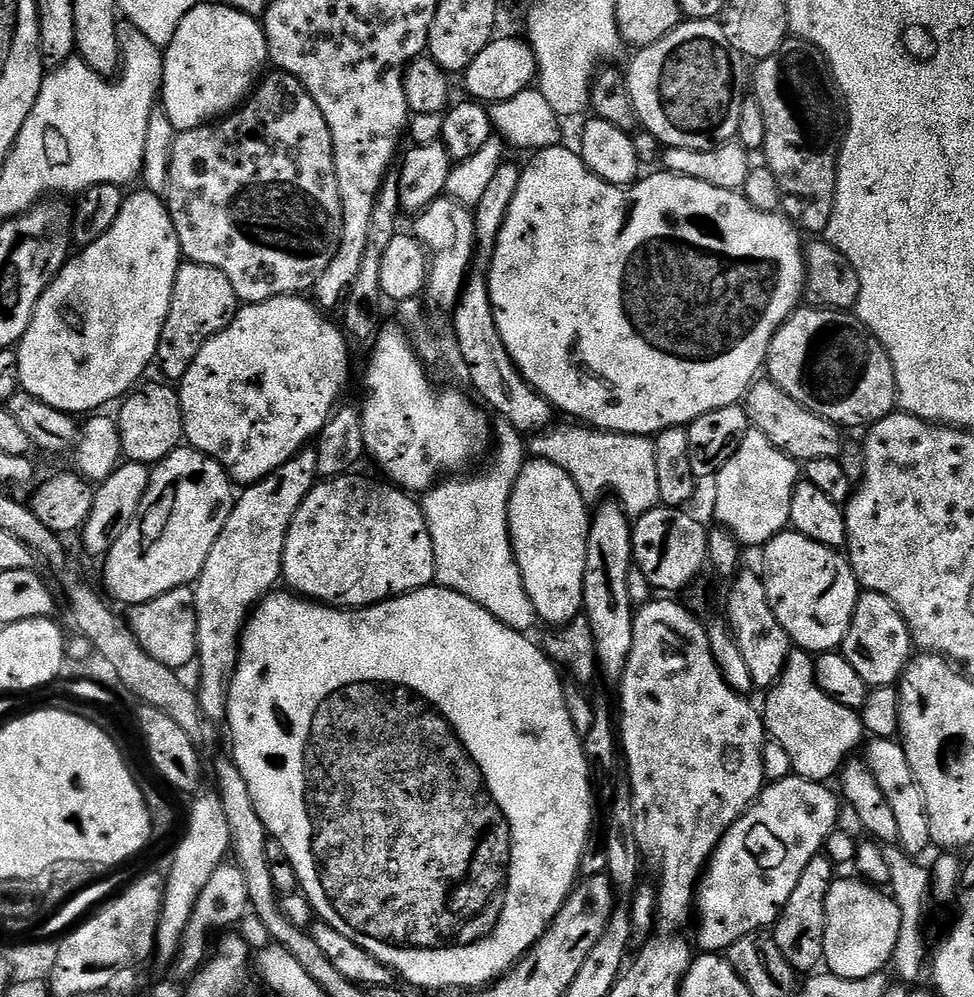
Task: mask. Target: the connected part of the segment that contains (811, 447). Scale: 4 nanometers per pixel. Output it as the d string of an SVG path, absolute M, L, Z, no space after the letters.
M760 378L753 383L746 393L746 407L751 427L762 430L762 434L766 434L766 438L770 438L770 442L774 442L778 450L797 462L839 457L842 451L841 429L794 402L794 398L786 394L786 390L779 388L770 379Z

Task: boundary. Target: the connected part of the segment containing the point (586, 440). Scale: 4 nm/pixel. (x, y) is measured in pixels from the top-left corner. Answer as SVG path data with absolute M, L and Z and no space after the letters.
M579 422L564 423L568 424L557 423L531 437L530 452L535 459L562 466L574 478L574 486L578 486L586 501L596 502L611 494L629 517L646 514L660 504L658 469L654 466L654 446L649 437L602 432Z

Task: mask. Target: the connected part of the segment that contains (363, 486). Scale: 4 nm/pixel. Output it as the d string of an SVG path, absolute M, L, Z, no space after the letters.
M345 474L324 478L317 482L306 494L302 506L298 506L298 514L290 522L290 530L286 534L286 546L282 554L282 580L291 591L305 600L314 600L318 604L331 604L334 608L369 608L371 604L380 604L383 600L393 600L396 596L405 596L407 592L417 592L419 588L429 587L436 578L436 559L434 558L434 542L430 538L430 530L426 526L423 507L416 504L409 493L393 486L391 483L379 484L376 480L367 480L357 474Z

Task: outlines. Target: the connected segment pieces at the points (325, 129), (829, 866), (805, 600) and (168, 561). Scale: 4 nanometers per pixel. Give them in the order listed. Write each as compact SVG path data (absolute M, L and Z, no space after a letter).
M279 70L270 72L259 81L258 87L239 110L223 117L219 122L203 124L200 128L179 133L175 137L177 140L172 144L172 157L168 160L166 207L172 213L172 221L176 223L181 253L191 263L205 264L222 270L234 286L237 301L244 304L266 302L279 296L295 296L307 293L307 288L308 291L315 289L318 278L322 278L322 270L330 266L334 254L338 254L338 246L344 240L344 204L340 200L340 186L336 177L336 151L332 145L330 126L326 126L326 118L322 118L318 102L314 102L314 98L304 89L298 78Z
M827 854L812 856L810 862L806 862L806 870L802 870L802 878L798 878L798 886L794 886L794 894L790 894L771 929L770 935L778 942L778 950L782 950L786 962L790 962L797 974L812 974L821 967L826 934L826 898L837 876L837 865Z
M795 530L780 532L763 545L763 552L766 598L789 640L813 654L839 649L850 630L854 606L862 591L847 555Z
M181 446L173 450L167 458L151 469L146 494L126 530L114 542L107 556L103 557L104 588L103 591L113 601L131 606L145 604L175 588L195 585L202 574L202 566L206 566L206 558L210 558L210 550L214 550L214 542L218 542L218 534L222 534L222 526L226 526L226 518L230 518L234 503L233 481L228 472L217 460L191 446Z

